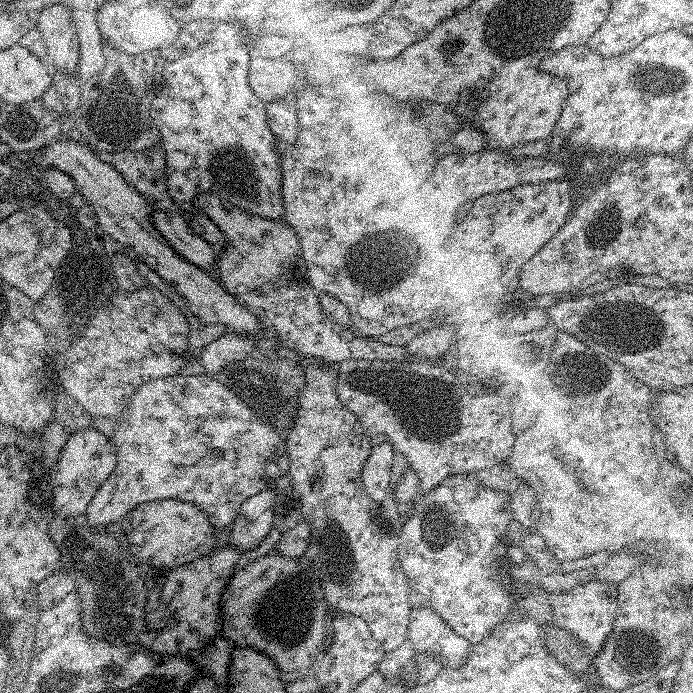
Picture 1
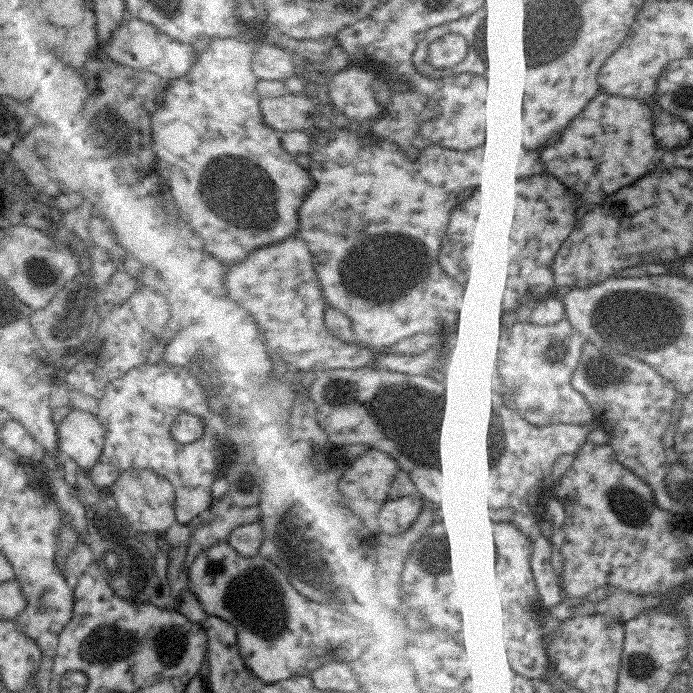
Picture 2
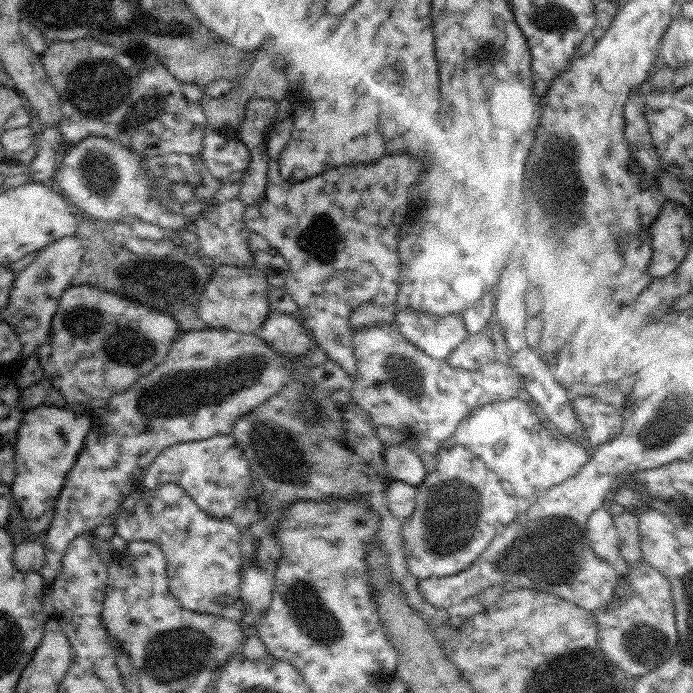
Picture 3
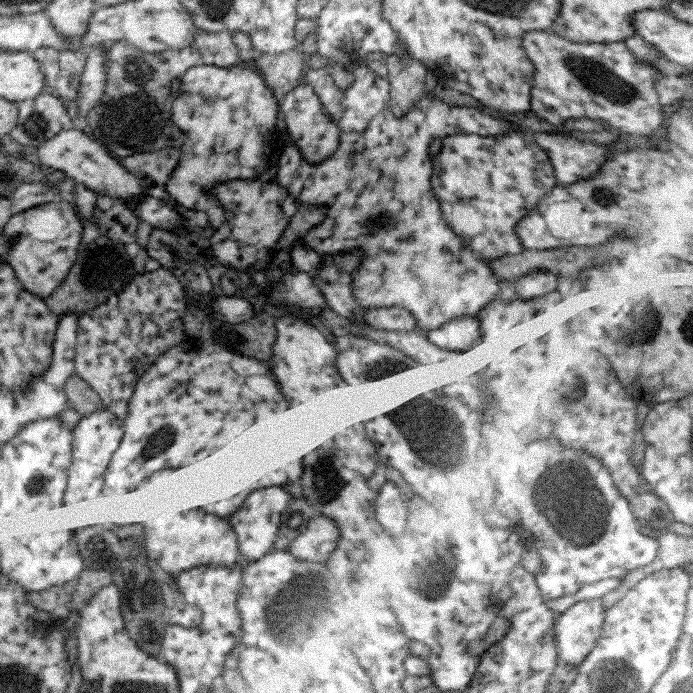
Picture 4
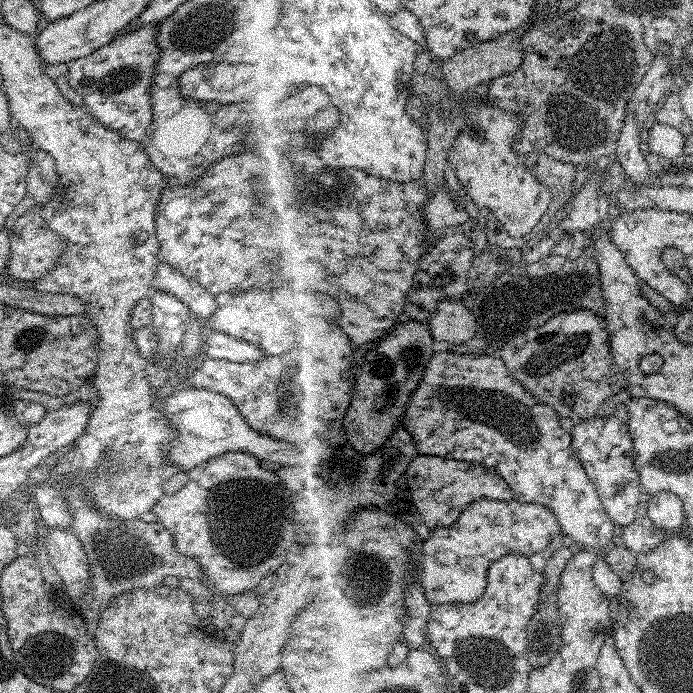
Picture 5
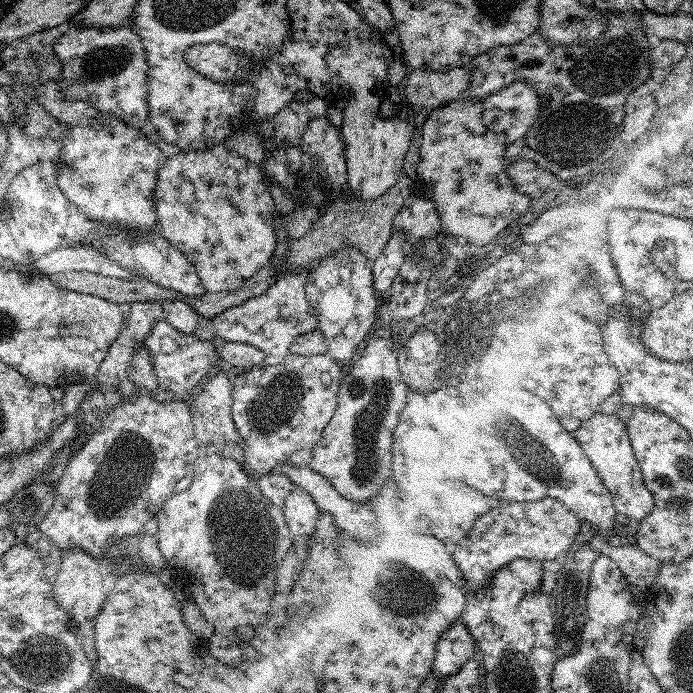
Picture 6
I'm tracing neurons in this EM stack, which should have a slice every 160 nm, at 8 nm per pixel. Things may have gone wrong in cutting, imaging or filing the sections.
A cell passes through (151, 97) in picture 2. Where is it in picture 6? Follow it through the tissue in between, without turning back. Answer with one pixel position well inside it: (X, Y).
(587, 84)

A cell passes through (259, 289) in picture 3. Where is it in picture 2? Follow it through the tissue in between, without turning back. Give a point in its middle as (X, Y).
(178, 351)

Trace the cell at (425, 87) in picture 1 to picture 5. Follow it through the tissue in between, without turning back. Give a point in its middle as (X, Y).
(230, 21)

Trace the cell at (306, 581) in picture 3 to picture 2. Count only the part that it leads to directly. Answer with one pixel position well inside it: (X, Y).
(280, 635)

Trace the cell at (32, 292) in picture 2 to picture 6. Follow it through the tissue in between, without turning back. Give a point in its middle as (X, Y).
(633, 234)

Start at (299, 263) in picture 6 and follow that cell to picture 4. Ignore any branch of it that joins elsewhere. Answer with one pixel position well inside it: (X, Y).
(304, 218)

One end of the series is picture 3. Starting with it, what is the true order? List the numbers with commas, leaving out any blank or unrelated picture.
3, 5, 6, 4, 1, 2

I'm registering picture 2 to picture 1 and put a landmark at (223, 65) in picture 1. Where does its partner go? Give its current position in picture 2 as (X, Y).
(219, 96)

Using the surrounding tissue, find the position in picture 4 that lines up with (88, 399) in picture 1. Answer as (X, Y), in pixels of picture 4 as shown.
(99, 390)

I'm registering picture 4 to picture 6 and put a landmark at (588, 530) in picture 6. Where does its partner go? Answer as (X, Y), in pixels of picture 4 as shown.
(122, 548)

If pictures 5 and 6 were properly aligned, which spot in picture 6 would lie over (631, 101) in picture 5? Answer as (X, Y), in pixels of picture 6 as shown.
(641, 110)

